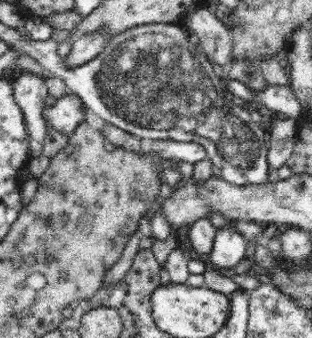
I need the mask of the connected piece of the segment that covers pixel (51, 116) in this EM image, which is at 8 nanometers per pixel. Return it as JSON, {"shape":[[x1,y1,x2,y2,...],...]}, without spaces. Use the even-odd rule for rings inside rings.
{"shape":[[66,92,61,98,53,100,43,109,46,125,57,132,71,134,75,127,86,120,84,102,75,93]]}

